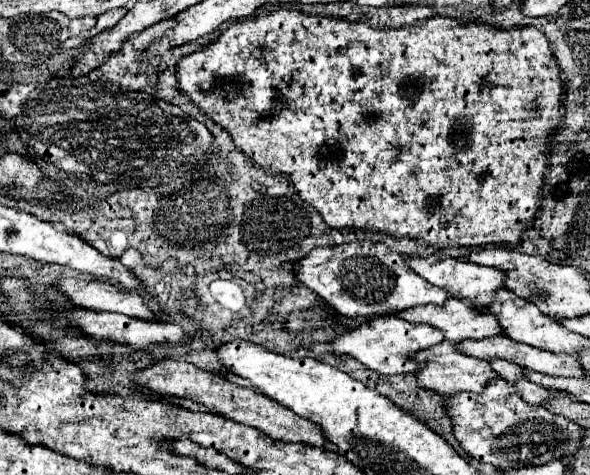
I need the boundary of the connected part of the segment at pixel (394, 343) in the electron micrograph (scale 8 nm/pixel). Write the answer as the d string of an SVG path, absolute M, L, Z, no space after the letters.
M379 316L369 320L369 324L363 324L355 330L347 330L339 334L331 342L317 342L311 344L315 354L347 354L353 356L357 362L361 362L365 368L377 372L377 374L407 374L417 368L413 360L409 360L409 352L417 352L421 348L429 348L433 344L439 344L443 340L441 332L437 328L429 328L425 324L409 324L395 316Z

